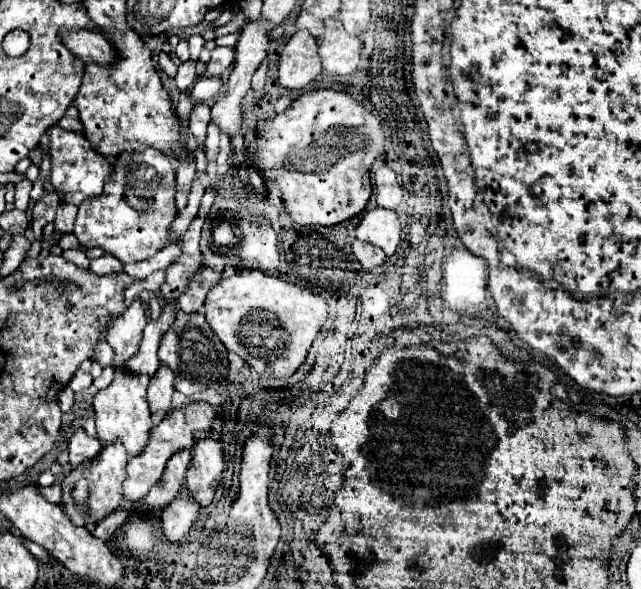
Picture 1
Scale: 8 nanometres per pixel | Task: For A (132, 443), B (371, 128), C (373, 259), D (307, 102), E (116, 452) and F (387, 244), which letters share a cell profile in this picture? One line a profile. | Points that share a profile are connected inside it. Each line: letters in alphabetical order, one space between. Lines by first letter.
A
B D
C
E
F

